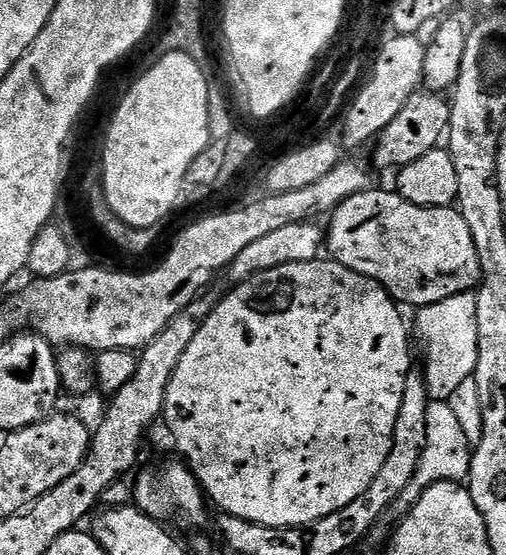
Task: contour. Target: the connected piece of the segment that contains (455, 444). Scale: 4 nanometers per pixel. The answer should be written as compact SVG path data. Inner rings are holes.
M431 401L429 404L429 412L425 415L425 452L421 452L421 464L417 464L417 472L413 474L413 480L409 480L409 488L401 492L401 496L394 504L394 513L399 513L399 516L406 515L407 511L413 508L413 504L417 504L417 500L421 500L421 496L433 484L467 482L471 471L473 442L472 439L467 439L467 434L463 431L463 422L453 407L451 402Z

